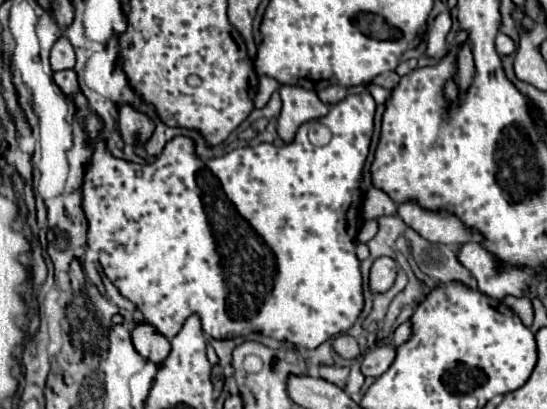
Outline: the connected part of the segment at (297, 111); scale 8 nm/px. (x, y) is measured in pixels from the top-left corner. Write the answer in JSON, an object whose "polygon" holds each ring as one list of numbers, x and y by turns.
{"polygon":[[314,91,292,93,292,103,282,107,278,125,288,125,288,143,292,143,302,123,324,117,326,113,328,113,328,105,324,105]]}

